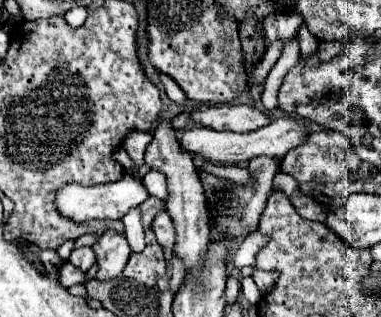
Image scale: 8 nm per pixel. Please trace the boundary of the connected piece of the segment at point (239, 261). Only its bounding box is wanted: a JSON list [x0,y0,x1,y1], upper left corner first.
[226,232,268,268]

